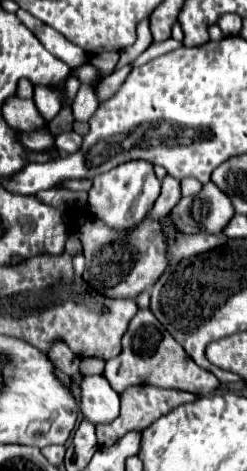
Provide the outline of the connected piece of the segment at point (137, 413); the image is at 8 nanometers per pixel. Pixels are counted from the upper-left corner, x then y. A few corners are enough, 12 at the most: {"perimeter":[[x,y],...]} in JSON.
{"perimeter":[[155,386],[121,394],[121,414],[97,424],[99,446],[143,430],[199,396]]}

